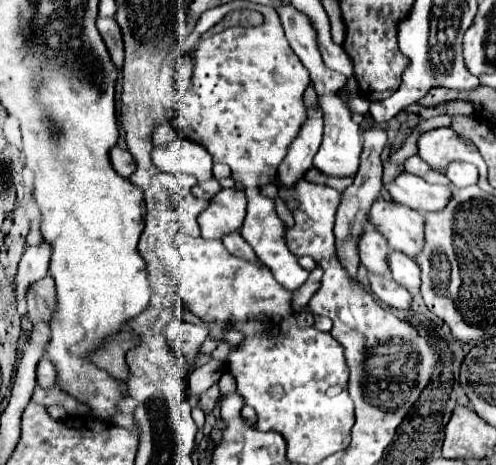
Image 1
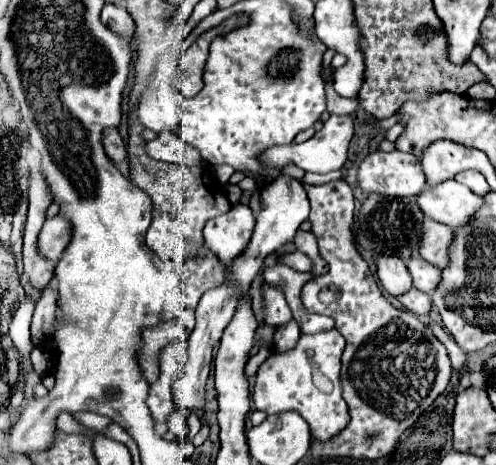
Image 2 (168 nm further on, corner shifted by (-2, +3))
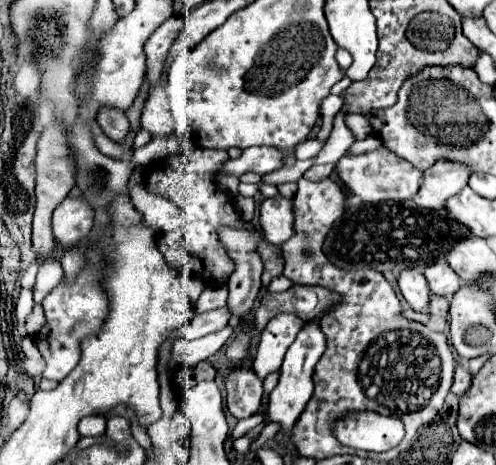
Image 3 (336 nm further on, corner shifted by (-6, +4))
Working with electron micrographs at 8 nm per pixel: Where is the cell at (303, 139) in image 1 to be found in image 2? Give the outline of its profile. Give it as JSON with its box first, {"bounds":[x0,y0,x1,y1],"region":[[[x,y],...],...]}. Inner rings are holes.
{"bounds":[172,176,310,412],"region":[[[278,176],[272,184],[268,184],[262,190],[262,210],[256,216],[256,228],[254,228],[254,234],[252,234],[246,250],[234,260],[232,274],[224,280],[224,284],[208,290],[198,302],[196,328],[190,334],[188,362],[172,386],[173,402],[177,409],[182,410],[182,412],[192,412],[196,408],[200,408],[200,410],[204,408],[204,384],[206,384],[206,378],[210,372],[212,346],[220,340],[224,328],[234,318],[240,302],[244,302],[244,298],[246,298],[246,302],[252,302],[250,284],[258,276],[258,272],[264,264],[264,258],[270,252],[278,250],[282,244],[290,242],[294,238],[298,226],[308,218],[308,214],[310,214],[310,202],[308,202],[306,190],[304,190],[300,180]]]}

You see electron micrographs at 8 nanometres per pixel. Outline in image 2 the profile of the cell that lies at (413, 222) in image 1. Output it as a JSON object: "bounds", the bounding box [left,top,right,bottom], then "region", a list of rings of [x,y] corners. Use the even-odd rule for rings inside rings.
{"bounds":[418,218,452,268],"region":[[[424,218],[422,230],[420,230],[420,242],[418,242],[418,254],[430,262],[432,266],[444,268],[448,262],[446,250],[452,242],[452,228],[444,226],[440,222],[434,222],[430,218]]]}

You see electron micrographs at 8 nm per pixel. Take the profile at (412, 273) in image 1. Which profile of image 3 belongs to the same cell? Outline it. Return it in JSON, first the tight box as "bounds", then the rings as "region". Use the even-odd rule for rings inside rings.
{"bounds":[424,261,462,297],"region":[[[436,261],[434,265],[426,267],[424,277],[430,285],[430,291],[442,297],[452,297],[462,285],[460,277],[452,271],[452,267],[446,261]]]}

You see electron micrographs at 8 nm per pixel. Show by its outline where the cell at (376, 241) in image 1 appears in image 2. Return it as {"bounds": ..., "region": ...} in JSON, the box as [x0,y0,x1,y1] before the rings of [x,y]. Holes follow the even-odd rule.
{"bounds":[376,254,412,296],"region":[[[380,254],[376,258],[376,268],[376,274],[388,294],[400,296],[412,288],[412,278],[406,264],[396,254]]]}

